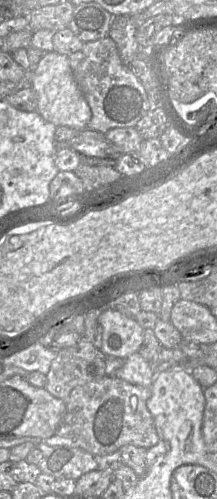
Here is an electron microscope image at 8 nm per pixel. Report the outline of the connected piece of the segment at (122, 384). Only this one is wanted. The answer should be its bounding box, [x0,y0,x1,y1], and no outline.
[43,376,158,455]

